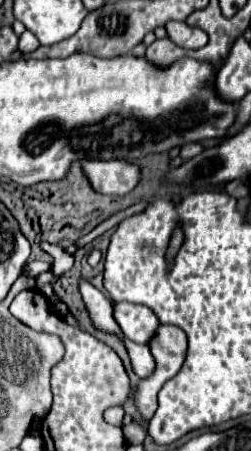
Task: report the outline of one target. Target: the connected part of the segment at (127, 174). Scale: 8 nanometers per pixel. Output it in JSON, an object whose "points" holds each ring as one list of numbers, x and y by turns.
{"points":[[123,159,81,161,81,167,91,187,103,195,125,195,133,191,141,179,141,167]]}

